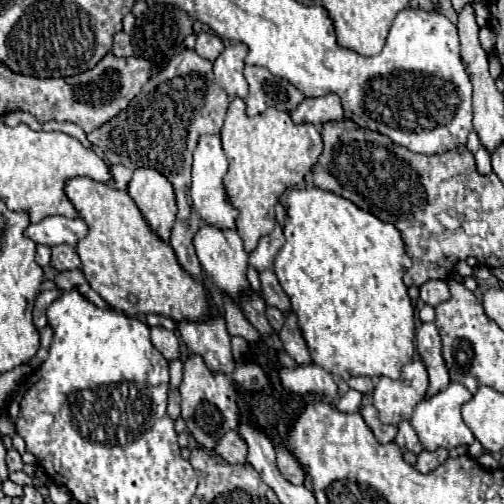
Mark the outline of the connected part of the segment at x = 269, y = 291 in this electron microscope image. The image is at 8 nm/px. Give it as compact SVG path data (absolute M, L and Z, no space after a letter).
M261 271L259 277L261 277L261 287L263 287L263 299L265 299L265 303L271 305L271 307L281 309L283 313L291 311L291 301L287 297L287 293L281 289L275 273L273 271Z

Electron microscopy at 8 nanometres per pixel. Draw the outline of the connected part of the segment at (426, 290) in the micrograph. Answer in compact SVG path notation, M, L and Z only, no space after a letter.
M431 279L431 281L427 281L427 283L421 285L421 299L427 305L433 305L435 307L435 305L447 301L449 297L451 297L449 285L443 279Z

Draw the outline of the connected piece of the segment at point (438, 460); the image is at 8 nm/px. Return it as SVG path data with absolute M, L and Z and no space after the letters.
M437 449L437 451L421 451L417 461L415 461L415 469L419 473L429 473L435 467L439 467L443 461L447 461L447 449Z

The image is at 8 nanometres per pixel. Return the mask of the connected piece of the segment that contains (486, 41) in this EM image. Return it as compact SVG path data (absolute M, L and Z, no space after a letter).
M481 27L479 29L479 43L487 53L491 53L495 47L495 33L491 33L489 27Z

